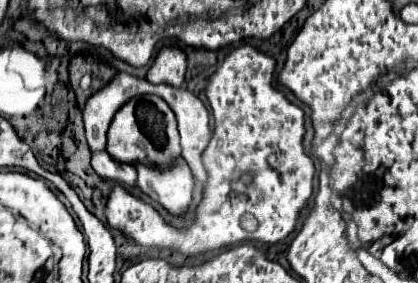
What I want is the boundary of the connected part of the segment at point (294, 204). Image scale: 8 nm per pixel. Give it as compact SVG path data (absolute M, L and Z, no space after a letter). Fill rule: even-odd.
M241 42L223 58L217 70L207 78L205 96L211 104L213 118L215 118L213 138L202 154L203 166L209 178L203 188L201 202L195 208L187 226L177 228L169 224L151 204L133 196L123 186L113 186L113 190L107 196L107 204L105 204L107 224L139 246L171 248L183 254L185 258L229 248L247 240L257 240L264 244L284 241L295 230L299 212L307 206L307 200L312 195L315 166L313 160L303 152L305 112L293 102L289 102L285 94L275 86L273 80L275 66L277 62L271 54L257 50L251 42ZM243 172L253 174L251 186L245 186L241 182Z

